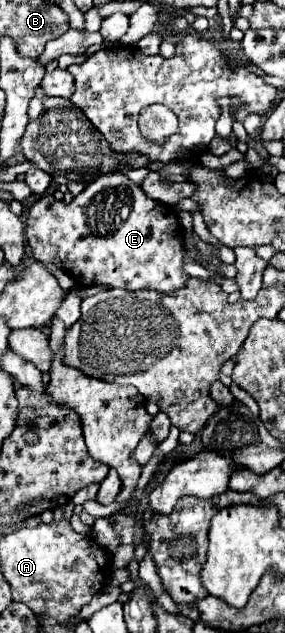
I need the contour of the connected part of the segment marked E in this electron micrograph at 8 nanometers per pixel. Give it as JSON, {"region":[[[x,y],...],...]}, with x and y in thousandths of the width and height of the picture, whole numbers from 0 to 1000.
{"region":[[[432,273],[340,280],[242,324],[193,318],[186,308],[137,311],[95,340],[95,381],[133,414],[193,415],[277,453],[291,447],[298,453],[368,450],[375,457],[453,460],[537,457],[579,466],[614,466],[663,444],[663,434],[642,425],[656,397],[642,384],[642,365],[621,349],[621,330],[523,314],[502,299]]]}

